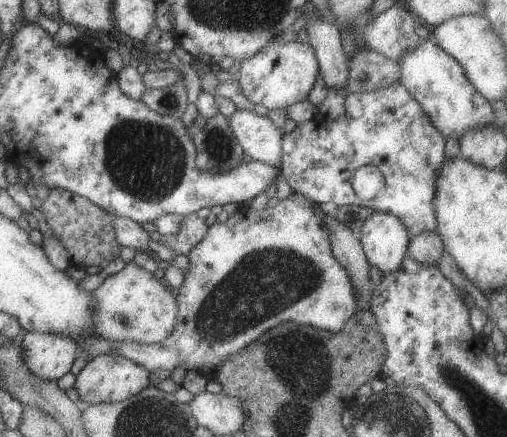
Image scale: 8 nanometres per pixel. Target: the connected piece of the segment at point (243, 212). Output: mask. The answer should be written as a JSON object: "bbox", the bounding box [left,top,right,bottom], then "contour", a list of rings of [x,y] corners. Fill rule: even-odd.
{"bbox":[111,192,360,373],"contour":[[[294,192],[278,201],[274,207],[266,206],[260,211],[239,205],[238,212],[230,215],[224,223],[215,221],[206,236],[187,255],[188,273],[184,273],[182,286],[175,297],[178,314],[175,334],[158,344],[111,341],[113,354],[142,365],[149,373],[160,369],[172,372],[176,367],[184,371],[206,371],[228,355],[241,351],[262,331],[278,325],[280,321],[312,325],[318,330],[333,333],[341,331],[360,306],[348,273],[332,256],[327,232],[322,224],[323,215],[318,205]]]}

